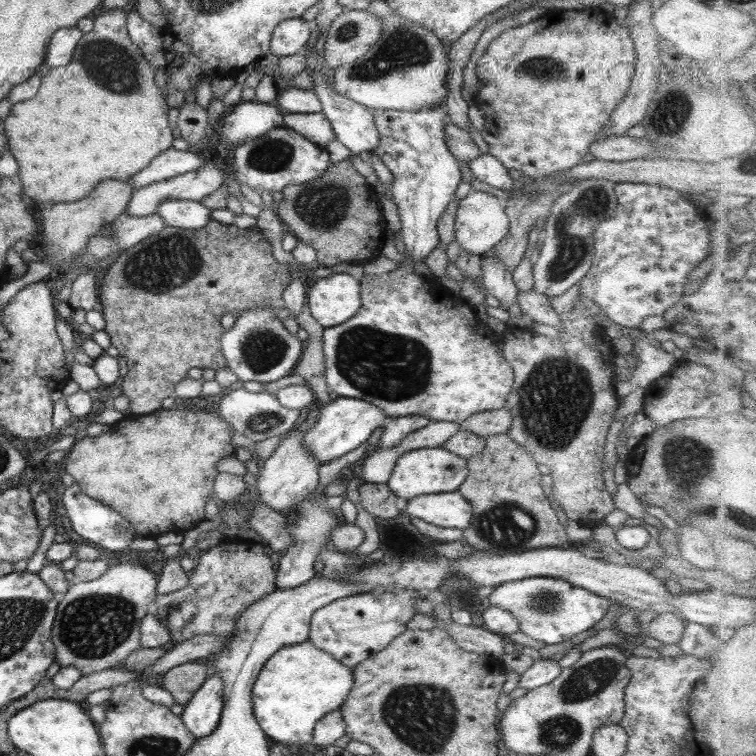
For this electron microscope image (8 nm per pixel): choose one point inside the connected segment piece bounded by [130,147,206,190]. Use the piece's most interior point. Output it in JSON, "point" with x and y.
{"point":[170,163]}

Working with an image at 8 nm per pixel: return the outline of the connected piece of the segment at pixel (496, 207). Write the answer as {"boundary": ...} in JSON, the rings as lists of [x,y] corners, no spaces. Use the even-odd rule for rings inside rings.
{"boundary":[[[470,190],[467,196],[458,203],[455,241],[459,242],[464,250],[483,256],[489,248],[494,248],[500,240],[504,239],[508,232],[509,218],[505,213],[506,205],[507,202],[498,200],[497,196]]]}

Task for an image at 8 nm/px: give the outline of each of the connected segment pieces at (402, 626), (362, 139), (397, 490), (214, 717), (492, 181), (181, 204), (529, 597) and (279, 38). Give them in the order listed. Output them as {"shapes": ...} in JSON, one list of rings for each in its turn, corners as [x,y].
{"shapes":[[[[412,590],[373,594],[354,594],[333,600],[331,604],[314,612],[308,641],[320,650],[329,652],[344,666],[354,668],[359,662],[384,650],[394,638],[407,628],[409,620],[416,614],[416,599],[422,597]]],[[[317,69],[313,71],[311,77],[314,82],[314,94],[322,105],[321,114],[330,122],[335,138],[342,142],[351,154],[360,155],[362,152],[373,152],[379,145],[379,134],[370,110],[345,96],[340,96],[333,88],[325,84],[325,77]]],[[[425,448],[409,451],[396,460],[392,475],[386,482],[390,490],[400,498],[402,505],[415,496],[456,492],[468,477],[467,461],[448,452],[448,449]]],[[[214,673],[184,706],[180,718],[195,737],[202,738],[216,730],[224,708],[223,688],[221,676]]],[[[482,153],[478,158],[469,161],[468,166],[473,178],[487,187],[508,192],[514,190],[513,179],[508,175],[507,168],[490,153]]],[[[174,198],[159,204],[155,213],[164,219],[167,226],[200,230],[212,218],[210,212],[201,202]]],[[[540,576],[502,583],[494,589],[486,603],[510,612],[518,619],[519,631],[530,638],[547,645],[557,645],[572,638],[580,640],[594,636],[597,632],[592,628],[607,614],[612,601],[592,594],[588,589],[573,586],[568,581]]],[[[302,18],[284,20],[274,29],[269,50],[278,57],[303,52],[310,34],[312,32],[306,20]]]]}

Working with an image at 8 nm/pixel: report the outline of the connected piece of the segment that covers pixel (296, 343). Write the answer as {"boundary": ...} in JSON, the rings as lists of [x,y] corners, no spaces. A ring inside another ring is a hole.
{"boundary":[[[269,304],[255,306],[241,312],[234,326],[220,338],[220,348],[230,368],[238,377],[238,385],[248,381],[271,383],[288,376],[302,357],[302,342],[291,335],[276,318]]]}

